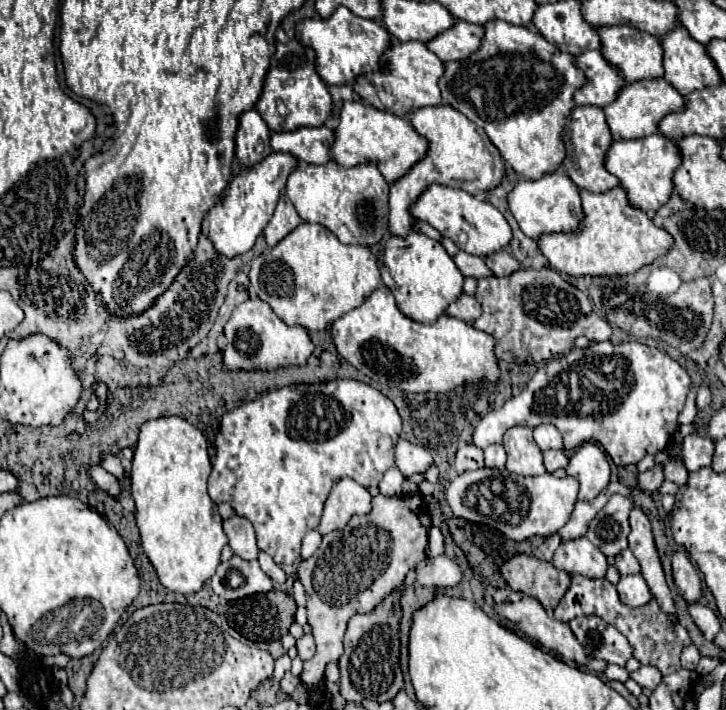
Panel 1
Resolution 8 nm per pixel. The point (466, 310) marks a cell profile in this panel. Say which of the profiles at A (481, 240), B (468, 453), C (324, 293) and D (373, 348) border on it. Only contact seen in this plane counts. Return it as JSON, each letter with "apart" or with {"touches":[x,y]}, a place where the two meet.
{"A":"apart","B":"apart","C":"apart","D":{"touches":[458,318]}}

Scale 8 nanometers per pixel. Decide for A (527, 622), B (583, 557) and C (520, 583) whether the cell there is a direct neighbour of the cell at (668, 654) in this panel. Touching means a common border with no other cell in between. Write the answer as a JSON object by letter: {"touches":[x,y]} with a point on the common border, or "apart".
{"A":{"touches":[558,619]},"B":{"touches":[587,577]},"C":{"touches":[563,595]}}

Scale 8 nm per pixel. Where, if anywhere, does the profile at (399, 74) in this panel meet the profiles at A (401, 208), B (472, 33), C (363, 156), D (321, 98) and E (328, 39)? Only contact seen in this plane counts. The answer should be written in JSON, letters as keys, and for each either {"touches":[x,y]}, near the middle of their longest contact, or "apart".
{"A":{"touches":[425,107]},"B":{"touches":[434,53]},"C":{"touches":[378,108]},"D":"apart","E":{"touches":[381,62]}}

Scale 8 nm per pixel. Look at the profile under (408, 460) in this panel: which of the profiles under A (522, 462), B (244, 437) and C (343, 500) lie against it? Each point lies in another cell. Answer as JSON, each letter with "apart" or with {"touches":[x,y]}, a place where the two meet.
{"A":"apart","B":{"touches":[394,451]},"C":"apart"}

